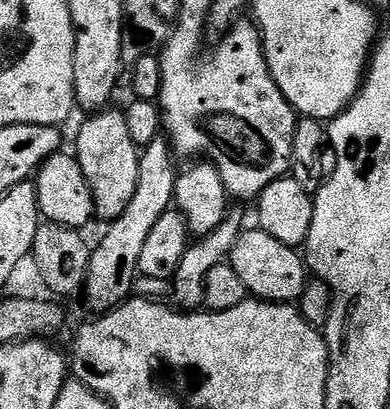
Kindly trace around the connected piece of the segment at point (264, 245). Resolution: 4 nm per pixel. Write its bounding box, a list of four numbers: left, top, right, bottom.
[227,229,307,304]

